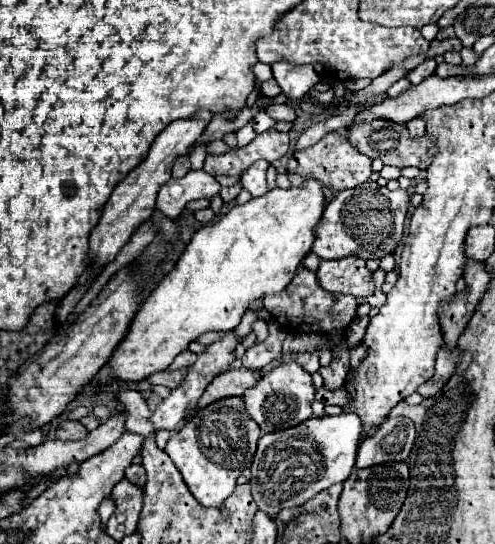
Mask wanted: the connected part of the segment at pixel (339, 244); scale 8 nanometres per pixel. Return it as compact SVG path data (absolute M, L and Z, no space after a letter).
M365 182L357 188L337 192L333 202L323 210L319 226L315 226L313 252L323 260L339 260L359 256L365 260L383 258L399 246L403 234L403 220L409 204L407 190L387 190L377 182Z

